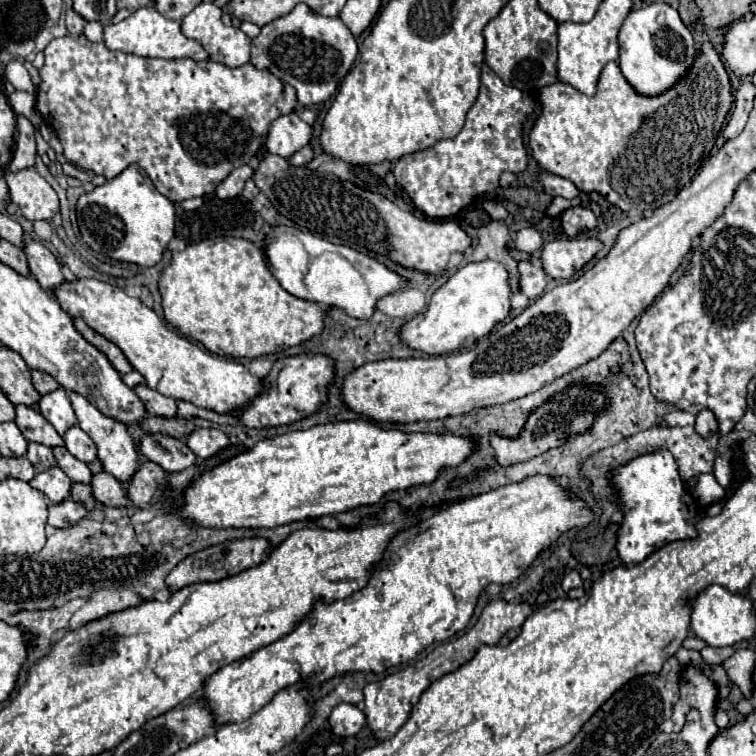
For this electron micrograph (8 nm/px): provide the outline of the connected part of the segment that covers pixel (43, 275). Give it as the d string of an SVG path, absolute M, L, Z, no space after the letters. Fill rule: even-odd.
M26 237L24 243L26 243L24 251L26 251L32 275L42 285L44 291L48 291L50 295L54 295L56 287L60 287L62 283L66 283L66 277L62 273L60 261L40 241L34 241L34 239Z

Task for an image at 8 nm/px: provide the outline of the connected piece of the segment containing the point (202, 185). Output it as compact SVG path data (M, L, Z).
M68 35L68 37L52 39L50 45L44 49L44 55L46 55L46 61L44 61L44 67L40 69L42 83L38 85L36 107L38 107L44 123L54 127L56 137L60 139L60 143L64 147L64 157L70 163L74 163L76 167L92 171L96 175L104 175L106 179L114 179L128 165L136 163L138 167L142 167L148 173L148 177L154 181L156 189L162 195L166 195L172 203L180 203L180 201L186 201L186 199L192 199L192 197L212 195L216 191L216 187L228 177L228 171L232 171L232 167L240 167L240 165L248 163L252 157L256 157L260 153L260 149L264 147L264 143L268 139L268 127L272 125L272 119L278 119L280 115L290 115L298 107L296 91L292 91L292 85L284 83L282 79L276 79L276 75L272 75L270 71L252 67L252 63L246 63L242 67L232 69L232 67L226 67L226 65L210 61L210 59L208 61L194 61L194 59L148 59L148 57L128 55L128 53L122 53L122 51L112 51L102 41L100 43L92 43L84 35Z

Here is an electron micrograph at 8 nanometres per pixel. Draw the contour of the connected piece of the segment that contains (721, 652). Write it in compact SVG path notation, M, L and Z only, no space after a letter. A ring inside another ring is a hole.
M704 647L704 661L710 665L720 665L724 659L728 659L734 653L734 647L722 647L722 649L714 649L714 647Z

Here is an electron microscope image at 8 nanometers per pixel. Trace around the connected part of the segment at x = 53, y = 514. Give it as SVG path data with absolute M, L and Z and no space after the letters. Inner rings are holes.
M64 501L60 505L50 505L48 507L48 525L56 527L56 529L64 529L64 527L74 527L76 523L80 523L88 511L74 501Z

